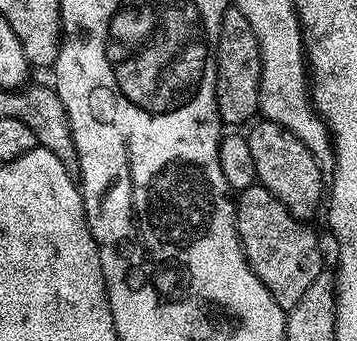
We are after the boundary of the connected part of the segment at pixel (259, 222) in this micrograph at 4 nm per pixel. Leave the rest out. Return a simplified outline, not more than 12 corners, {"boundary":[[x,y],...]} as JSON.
{"boundary":[[257,183],[234,201],[252,271],[289,311],[324,272],[322,245]]}

